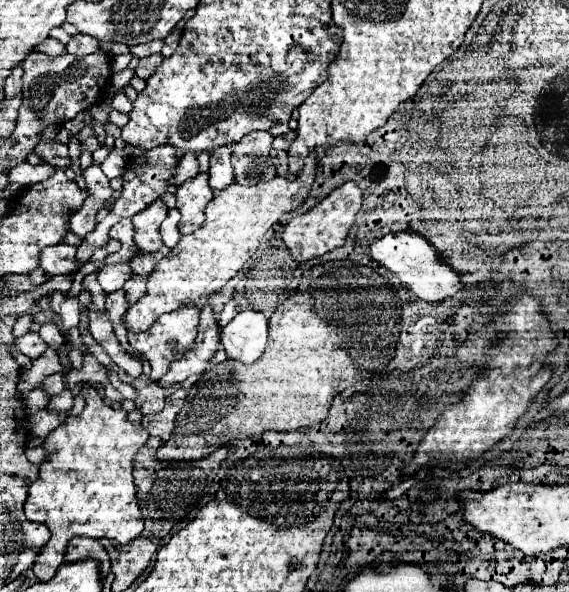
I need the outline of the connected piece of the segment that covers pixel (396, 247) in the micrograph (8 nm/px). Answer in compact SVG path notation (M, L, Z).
M416 231L388 233L384 237L372 239L370 241L370 257L378 265L382 265L390 273L394 273L400 279L400 283L410 291L412 297L424 299L428 303L442 301L446 297L456 295L462 289L466 289L466 285L460 281L460 275L448 263L444 263L438 257L438 253L436 253L432 243L424 235L420 235Z

